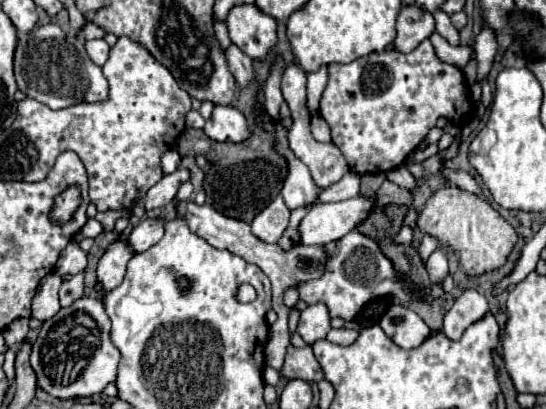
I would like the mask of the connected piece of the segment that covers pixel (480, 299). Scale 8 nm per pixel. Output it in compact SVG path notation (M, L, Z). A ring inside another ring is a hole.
M465 290L453 304L453 308L445 314L443 320L443 334L449 340L459 340L461 334L471 326L475 320L481 320L489 310L487 298L477 290Z

